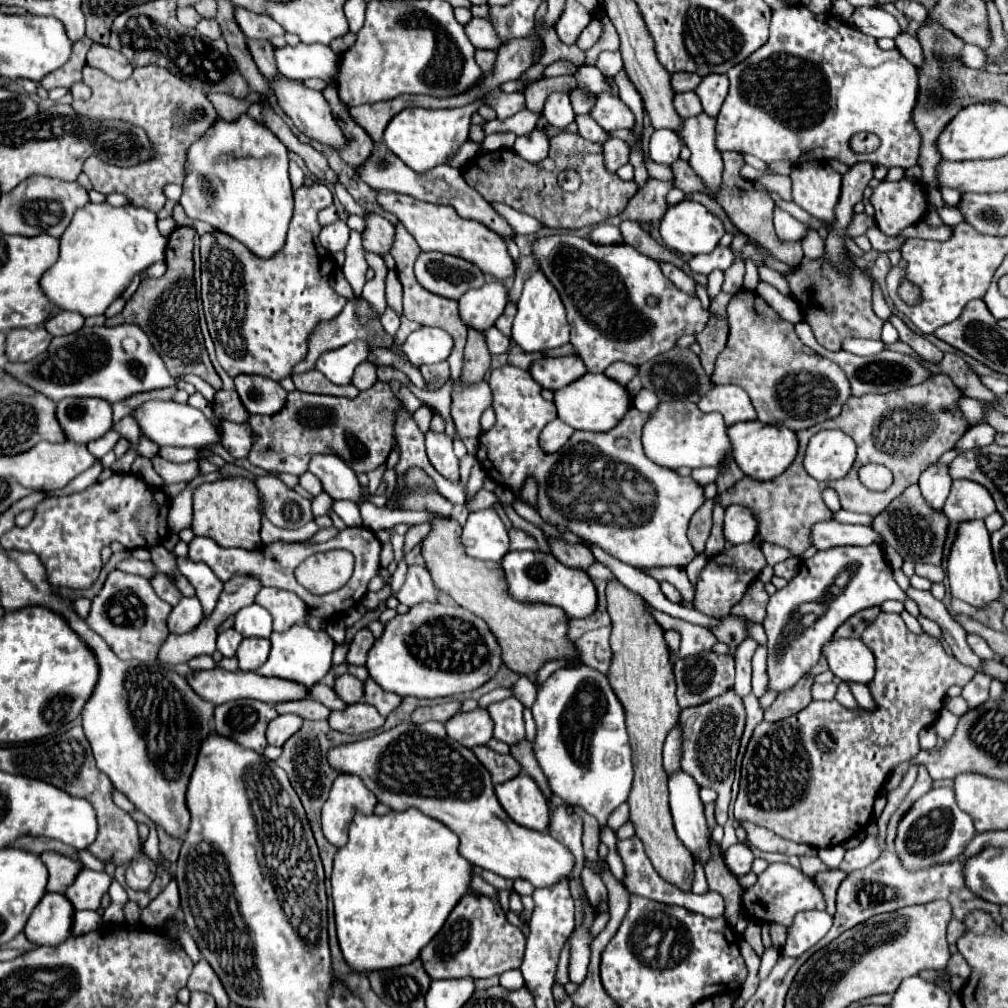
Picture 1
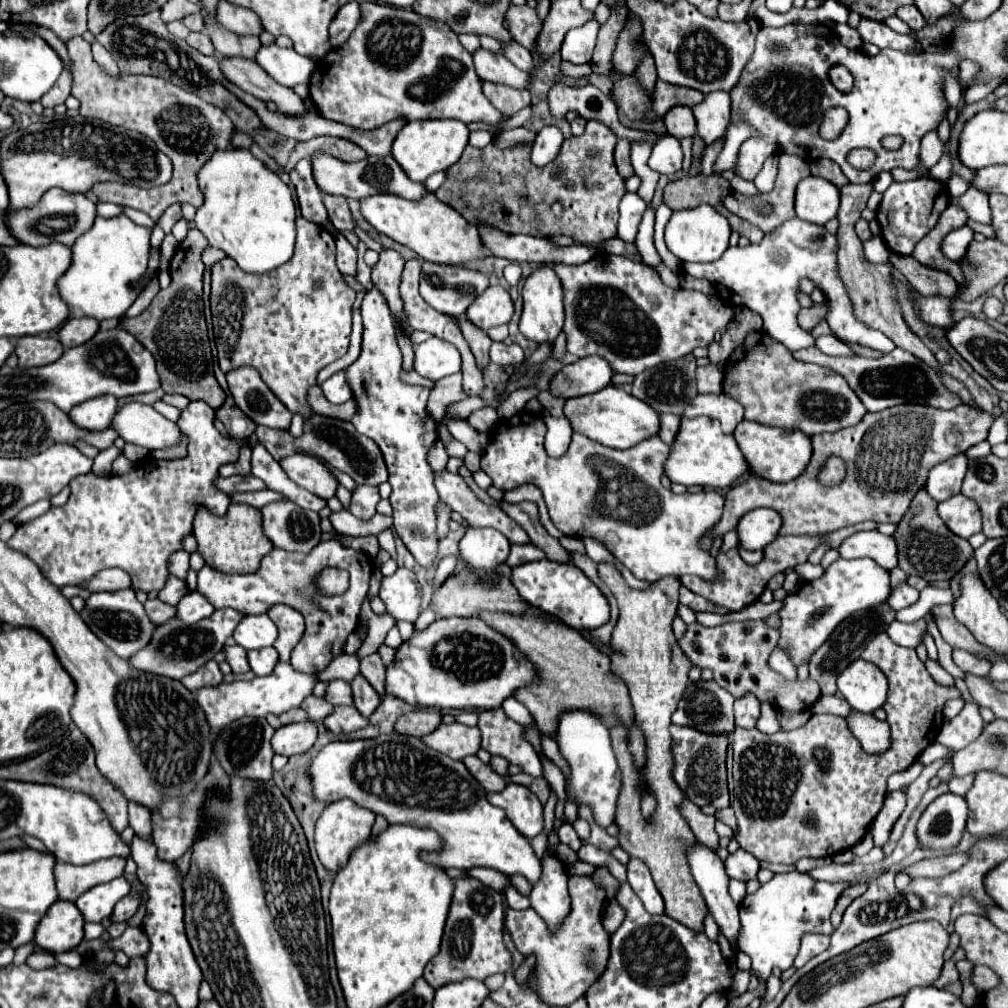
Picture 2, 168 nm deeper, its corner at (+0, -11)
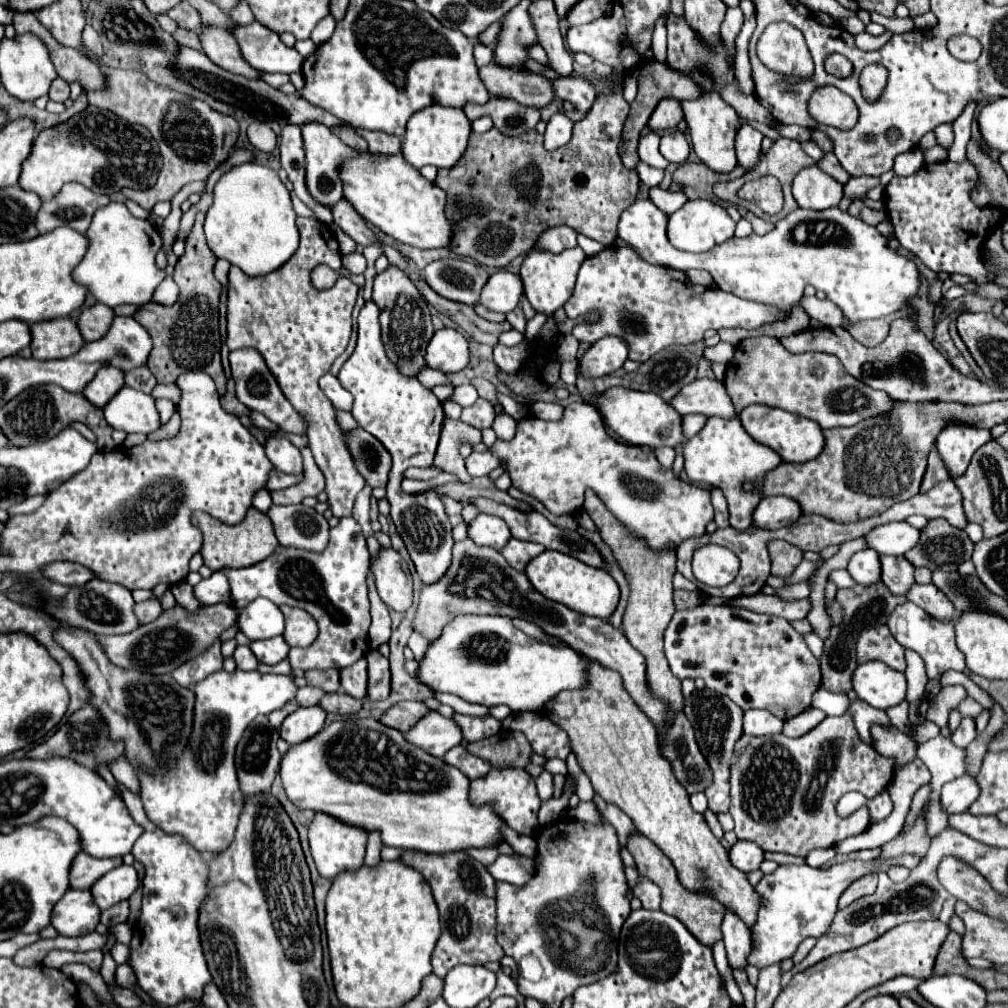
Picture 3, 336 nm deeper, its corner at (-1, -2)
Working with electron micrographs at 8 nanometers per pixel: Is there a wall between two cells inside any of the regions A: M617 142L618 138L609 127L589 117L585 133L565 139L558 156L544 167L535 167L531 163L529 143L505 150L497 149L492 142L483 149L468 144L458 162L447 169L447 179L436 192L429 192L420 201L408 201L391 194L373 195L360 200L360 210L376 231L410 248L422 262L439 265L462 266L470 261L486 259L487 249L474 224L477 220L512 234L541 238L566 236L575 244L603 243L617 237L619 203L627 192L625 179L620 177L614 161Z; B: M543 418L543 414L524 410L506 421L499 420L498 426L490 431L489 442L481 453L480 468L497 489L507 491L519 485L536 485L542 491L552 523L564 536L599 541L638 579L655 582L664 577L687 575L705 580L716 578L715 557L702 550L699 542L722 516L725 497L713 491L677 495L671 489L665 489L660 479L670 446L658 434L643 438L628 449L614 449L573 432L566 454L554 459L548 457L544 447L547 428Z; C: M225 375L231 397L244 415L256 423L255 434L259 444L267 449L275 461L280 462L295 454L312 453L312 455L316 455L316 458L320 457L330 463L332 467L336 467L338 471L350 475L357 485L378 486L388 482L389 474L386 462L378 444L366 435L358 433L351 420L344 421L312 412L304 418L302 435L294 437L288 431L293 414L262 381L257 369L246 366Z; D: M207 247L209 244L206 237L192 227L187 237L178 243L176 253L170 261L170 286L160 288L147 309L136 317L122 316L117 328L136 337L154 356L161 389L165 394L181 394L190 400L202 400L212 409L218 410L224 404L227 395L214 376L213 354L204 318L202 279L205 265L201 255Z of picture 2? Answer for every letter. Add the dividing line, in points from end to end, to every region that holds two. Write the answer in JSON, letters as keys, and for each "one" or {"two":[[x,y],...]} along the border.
{"A":{"two":[[434,192],[440,200],[449,204],[469,222],[473,223]]},"B":"one","C":{"two":[[257,426],[261,424],[287,430]]},"D":"one"}

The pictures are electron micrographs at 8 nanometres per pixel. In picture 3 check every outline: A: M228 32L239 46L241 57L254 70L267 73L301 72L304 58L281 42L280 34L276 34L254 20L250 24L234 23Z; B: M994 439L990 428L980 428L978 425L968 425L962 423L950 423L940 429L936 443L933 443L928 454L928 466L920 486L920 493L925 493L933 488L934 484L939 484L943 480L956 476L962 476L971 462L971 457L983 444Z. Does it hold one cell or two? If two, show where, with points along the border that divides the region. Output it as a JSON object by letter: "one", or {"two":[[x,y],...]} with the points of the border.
{"A":"one","B":{"two":[[936,443],[935,447],[951,477]]}}

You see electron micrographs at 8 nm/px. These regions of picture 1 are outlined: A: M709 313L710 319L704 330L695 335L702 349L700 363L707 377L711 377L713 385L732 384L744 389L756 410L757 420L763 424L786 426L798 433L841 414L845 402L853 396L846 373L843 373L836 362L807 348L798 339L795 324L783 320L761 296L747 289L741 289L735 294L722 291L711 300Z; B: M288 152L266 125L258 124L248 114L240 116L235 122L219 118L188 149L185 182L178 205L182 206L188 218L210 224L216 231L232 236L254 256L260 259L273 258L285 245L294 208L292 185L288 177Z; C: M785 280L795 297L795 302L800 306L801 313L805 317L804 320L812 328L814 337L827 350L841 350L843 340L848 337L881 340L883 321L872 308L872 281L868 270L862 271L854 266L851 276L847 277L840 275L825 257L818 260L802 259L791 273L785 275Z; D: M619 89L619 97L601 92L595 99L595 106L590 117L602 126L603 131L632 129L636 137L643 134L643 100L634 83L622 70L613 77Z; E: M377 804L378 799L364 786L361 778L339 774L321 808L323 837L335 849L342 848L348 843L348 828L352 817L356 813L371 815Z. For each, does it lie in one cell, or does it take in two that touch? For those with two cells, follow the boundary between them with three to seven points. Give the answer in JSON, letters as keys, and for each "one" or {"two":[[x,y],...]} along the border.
{"A":{"two":[[735,294],[726,307],[728,323],[726,345],[717,355],[711,376]]},"B":"one","C":"one","D":{"two":[[619,97],[634,116],[633,129]]},"E":"one"}

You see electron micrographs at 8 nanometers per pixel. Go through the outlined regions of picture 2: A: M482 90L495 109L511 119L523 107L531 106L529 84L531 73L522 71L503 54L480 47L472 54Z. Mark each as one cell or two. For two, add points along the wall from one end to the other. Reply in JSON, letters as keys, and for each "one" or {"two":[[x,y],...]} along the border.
{"A":{"two":[[481,80],[490,80],[508,84],[515,88],[525,87],[527,89]]}}

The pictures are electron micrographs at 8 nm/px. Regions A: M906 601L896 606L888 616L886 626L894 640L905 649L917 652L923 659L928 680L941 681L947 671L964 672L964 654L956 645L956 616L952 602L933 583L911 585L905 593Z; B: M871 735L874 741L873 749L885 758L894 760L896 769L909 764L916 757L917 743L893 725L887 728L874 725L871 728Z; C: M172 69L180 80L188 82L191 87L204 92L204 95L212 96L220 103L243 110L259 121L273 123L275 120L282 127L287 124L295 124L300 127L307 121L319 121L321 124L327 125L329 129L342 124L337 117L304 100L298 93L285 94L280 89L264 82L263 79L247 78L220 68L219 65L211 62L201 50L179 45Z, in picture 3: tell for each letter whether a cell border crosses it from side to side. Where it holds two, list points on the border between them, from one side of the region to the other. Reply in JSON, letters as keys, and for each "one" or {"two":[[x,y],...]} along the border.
{"A":{"two":[[906,601],[909,600],[925,609],[937,619],[943,620],[949,616],[954,616]]},"B":"one","C":"one"}

